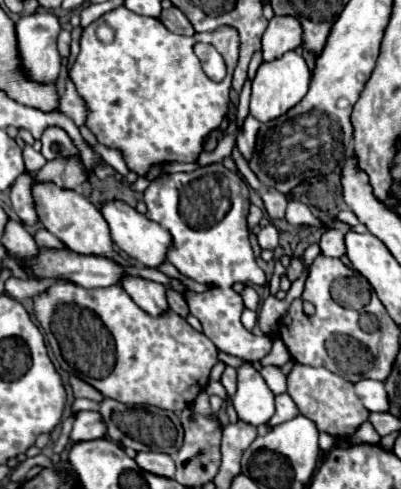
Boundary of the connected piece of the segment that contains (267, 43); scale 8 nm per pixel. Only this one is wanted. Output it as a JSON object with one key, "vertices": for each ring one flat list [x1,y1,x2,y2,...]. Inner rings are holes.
{"vertices":[[273,17,261,37,263,61,275,61,301,45,301,25,295,17]]}

